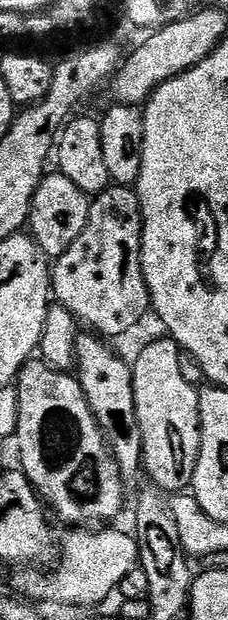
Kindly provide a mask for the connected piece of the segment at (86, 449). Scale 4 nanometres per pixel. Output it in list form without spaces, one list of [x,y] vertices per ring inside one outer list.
[[[31,360],[22,367],[22,371],[18,373],[16,379],[16,389],[18,391],[18,400],[20,402],[20,410],[18,412],[18,432],[16,435],[16,443],[18,442],[18,454],[22,457],[22,463],[20,463],[20,469],[25,474],[26,479],[33,485],[34,489],[38,492],[38,497],[42,499],[43,503],[51,511],[55,510],[64,521],[70,522],[71,527],[74,528],[90,528],[95,524],[106,524],[109,518],[114,518],[122,510],[122,485],[124,485],[124,479],[120,468],[116,464],[114,454],[110,450],[110,445],[106,442],[106,438],[102,434],[102,430],[98,427],[98,422],[94,419],[94,413],[92,408],[88,404],[88,400],[84,396],[82,386],[78,383],[77,377],[73,373],[64,370],[55,370],[50,365],[49,361]]]

